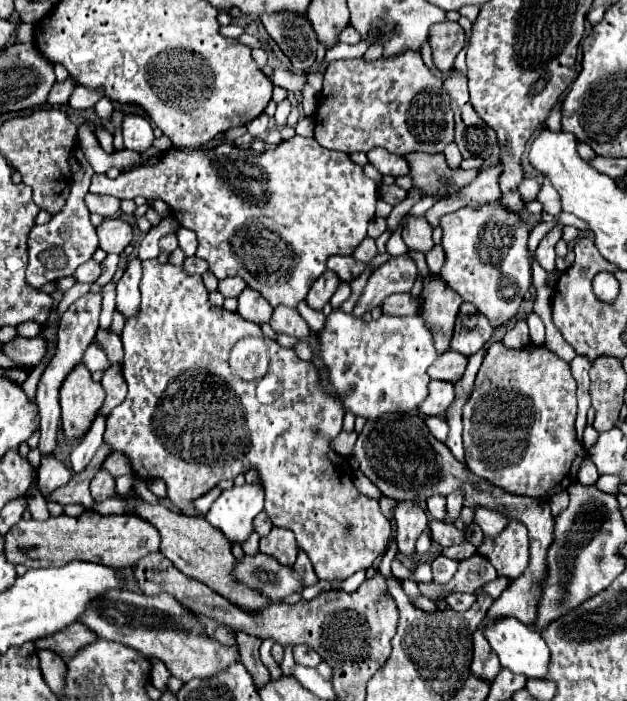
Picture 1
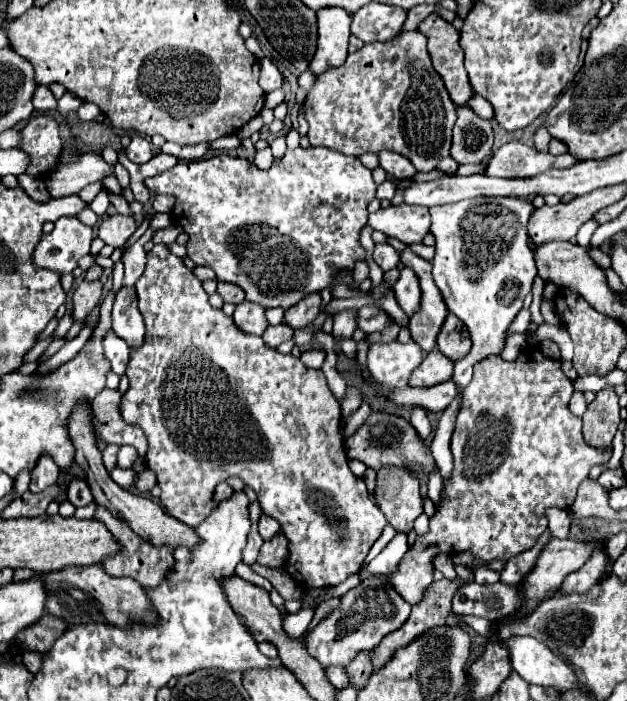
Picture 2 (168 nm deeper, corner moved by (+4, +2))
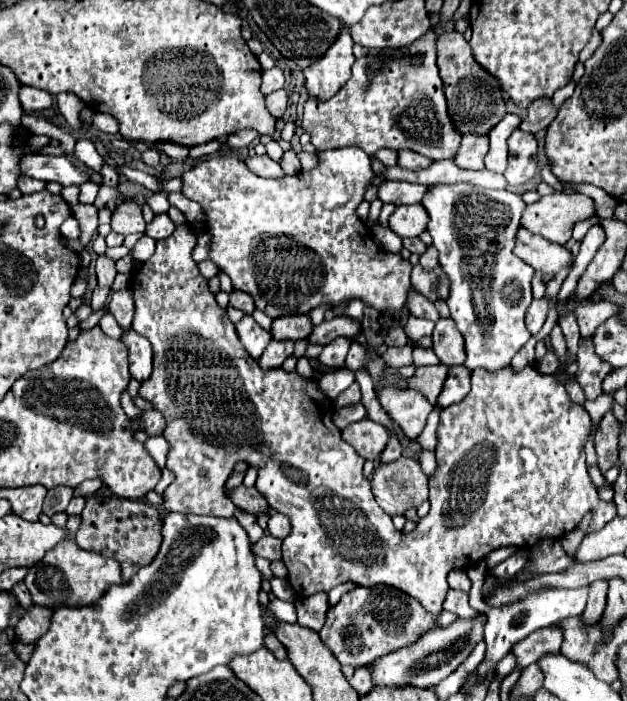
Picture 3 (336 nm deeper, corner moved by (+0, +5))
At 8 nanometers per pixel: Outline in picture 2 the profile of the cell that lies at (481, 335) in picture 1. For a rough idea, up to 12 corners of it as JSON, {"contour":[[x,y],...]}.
{"contour":[[446,316],[436,338],[438,350],[454,362],[472,346],[468,330]]}

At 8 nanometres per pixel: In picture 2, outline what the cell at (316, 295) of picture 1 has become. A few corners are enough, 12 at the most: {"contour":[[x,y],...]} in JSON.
{"contour":[[312,294],[284,312],[292,330],[306,328],[320,312],[320,296]]}

